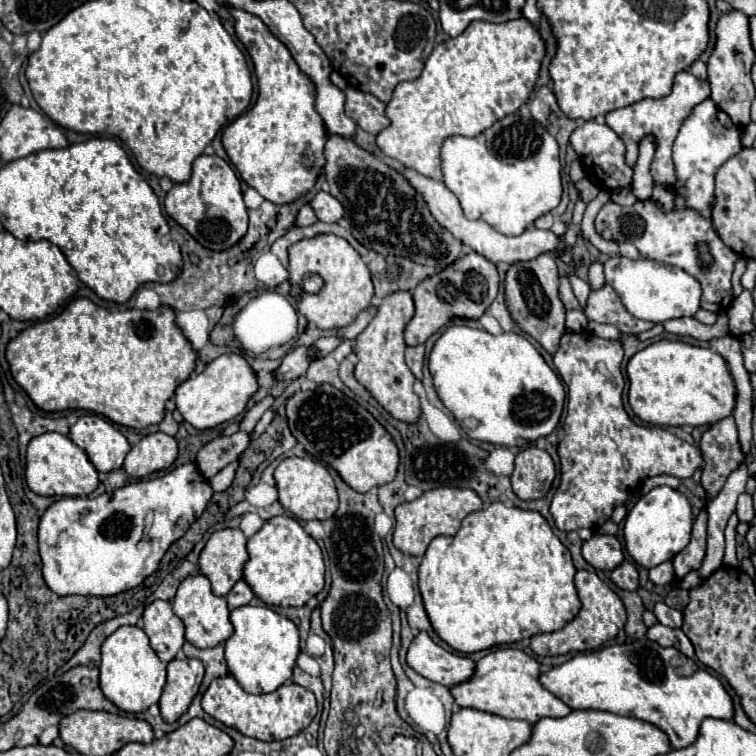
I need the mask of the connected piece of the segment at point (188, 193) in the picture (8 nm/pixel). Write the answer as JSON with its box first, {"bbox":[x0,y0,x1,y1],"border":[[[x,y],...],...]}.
{"bbox":[164,156,248,252],"border":[[[198,156],[192,166],[192,178],[184,184],[174,184],[166,194],[164,208],[188,234],[208,250],[222,252],[236,246],[248,230],[248,208],[242,200],[240,180],[236,172],[220,156]]]}

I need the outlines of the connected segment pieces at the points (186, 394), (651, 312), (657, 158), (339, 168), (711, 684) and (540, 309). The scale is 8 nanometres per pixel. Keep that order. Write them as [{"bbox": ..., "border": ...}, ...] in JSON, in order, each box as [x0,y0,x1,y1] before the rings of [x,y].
[{"bbox":[174,354,260,430],"border":[[[222,354],[216,360],[212,360],[202,374],[184,380],[174,394],[174,402],[186,422],[190,422],[198,430],[206,430],[238,418],[246,410],[248,400],[258,390],[260,384],[250,362],[242,354]]]},{"bbox":[604,256,702,324],"border":[[[614,256],[604,264],[604,274],[606,284],[610,284],[618,292],[626,310],[640,320],[662,324],[672,318],[694,316],[700,310],[700,298],[702,298],[700,282],[676,266],[646,258],[630,260],[624,256]]]},{"bbox":[606,72,710,188],"border":[[[680,72],[674,78],[674,88],[672,94],[666,98],[658,98],[658,100],[642,100],[636,102],[628,108],[620,108],[616,112],[608,112],[606,116],[606,124],[622,138],[624,146],[626,146],[626,164],[628,166],[636,166],[638,160],[638,142],[646,136],[646,134],[654,134],[656,136],[656,154],[652,160],[652,180],[654,184],[662,184],[666,188],[672,188],[676,184],[676,174],[674,174],[674,160],[672,160],[672,144],[684,124],[684,120],[692,114],[692,110],[710,98],[710,84],[706,80],[698,80],[694,74],[690,72]]]},{"bbox":[326,136,462,266],"border":[[[330,136],[326,142],[326,180],[330,186],[330,194],[336,196],[344,208],[346,208],[346,218],[352,224],[352,234],[356,236],[356,240],[360,244],[364,244],[368,250],[380,252],[384,256],[394,254],[394,256],[402,256],[402,258],[410,258],[418,264],[424,266],[450,266],[452,262],[456,262],[460,258],[462,252],[462,242],[458,242],[446,228],[442,228],[432,214],[428,212],[424,200],[418,196],[418,192],[402,178],[402,174],[398,174],[396,170],[392,170],[388,164],[384,164],[382,160],[378,160],[374,154],[358,148],[354,142],[344,140],[340,136]]]},{"bbox":[540,640,734,748],"border":[[[650,640],[576,654],[568,662],[544,672],[540,682],[572,710],[594,708],[646,720],[668,734],[672,748],[694,744],[704,718],[734,718],[732,696],[716,676],[698,670],[696,662],[680,650],[662,648]]]},{"bbox":[506,254,566,354],"border":[[[552,254],[538,256],[536,260],[524,264],[512,264],[506,272],[506,306],[514,322],[530,334],[544,350],[554,354],[560,348],[560,340],[566,332],[564,328],[564,306],[558,298],[558,266]]]}]

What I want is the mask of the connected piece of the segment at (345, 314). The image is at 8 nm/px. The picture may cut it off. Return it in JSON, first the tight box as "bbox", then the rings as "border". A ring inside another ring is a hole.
{"bbox":[288,234,374,330],"border":[[[320,234],[308,240],[300,240],[292,244],[288,250],[290,256],[290,278],[302,278],[306,274],[318,274],[324,280],[324,286],[316,294],[302,294],[298,302],[300,314],[308,318],[308,322],[316,324],[322,330],[338,330],[352,324],[360,312],[368,310],[374,298],[374,284],[370,278],[370,268],[362,260],[362,256],[340,236]]]}

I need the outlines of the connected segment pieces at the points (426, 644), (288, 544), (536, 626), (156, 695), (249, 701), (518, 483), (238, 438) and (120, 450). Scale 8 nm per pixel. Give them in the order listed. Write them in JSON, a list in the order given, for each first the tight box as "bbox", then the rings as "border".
[{"bbox":[406,632,476,688],"border":[[[420,632],[412,640],[406,662],[420,676],[424,676],[432,682],[438,682],[446,688],[454,688],[454,686],[470,680],[476,670],[474,660],[444,650],[426,632]]]},{"bbox":[244,516,326,607],"border":[[[292,516],[270,518],[262,530],[248,538],[248,554],[250,560],[244,566],[244,580],[270,606],[301,607],[324,588],[326,568],[322,550]]]},{"bbox":[418,502,582,654],"border":[[[492,502],[486,510],[478,510],[478,512],[468,514],[462,520],[462,526],[460,526],[456,536],[450,536],[450,538],[448,536],[438,536],[430,542],[430,546],[428,546],[428,550],[422,558],[422,564],[418,568],[418,582],[420,582],[420,592],[422,592],[422,598],[424,598],[428,618],[432,622],[432,628],[436,630],[436,634],[448,646],[452,646],[456,652],[472,654],[472,652],[480,652],[480,650],[486,650],[486,648],[492,648],[492,646],[498,646],[498,644],[514,644],[518,640],[532,638],[532,636],[542,634],[542,632],[556,632],[556,630],[564,628],[568,622],[572,622],[574,616],[582,608],[576,586],[574,586],[574,574],[576,574],[576,568],[572,564],[572,556],[570,556],[568,548],[558,540],[558,536],[550,528],[548,520],[540,512],[520,510],[516,506],[506,506],[504,502]]]},{"bbox":[100,626,166,712],"border":[[[122,626],[106,638],[102,644],[100,664],[100,688],[108,700],[112,700],[124,712],[144,712],[160,700],[166,684],[166,662],[162,662],[152,650],[148,636],[138,626]]]},{"bbox":[202,676,318,742],"border":[[[224,676],[224,678],[212,680],[212,684],[208,686],[208,690],[202,696],[202,708],[212,718],[220,720],[226,726],[236,728],[244,736],[268,740],[268,742],[286,740],[290,736],[296,736],[314,720],[314,716],[318,712],[316,698],[312,696],[312,692],[308,692],[306,688],[302,688],[294,682],[286,682],[270,694],[254,696],[254,694],[244,692],[234,676]]]},{"bbox":[510,446,556,500],"border":[[[530,446],[520,450],[516,456],[516,468],[510,476],[514,494],[522,500],[538,500],[542,498],[556,478],[554,460],[546,450]]]},{"bbox":[196,432,250,478],"border":[[[236,432],[232,436],[222,436],[212,442],[208,442],[196,458],[196,464],[200,472],[206,478],[216,476],[224,466],[228,466],[232,460],[236,460],[250,444],[250,436],[246,432]]]},{"bbox":[70,414,130,472],"border":[[[84,414],[70,426],[70,438],[88,454],[98,472],[122,468],[130,444],[126,436],[98,414]]]}]

